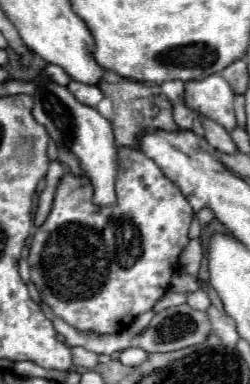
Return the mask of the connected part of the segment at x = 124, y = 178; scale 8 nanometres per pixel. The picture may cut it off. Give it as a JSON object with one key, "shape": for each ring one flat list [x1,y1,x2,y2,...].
{"shape":[[118,148,116,202,110,206,94,204,94,188,86,176,66,172,56,186,54,204,46,222,36,230,30,242,30,280,36,284,40,298,76,330,94,334,124,332,136,316,152,310,152,306,168,292,170,280,178,268,178,258,190,242,190,224,194,210,186,196,174,186,160,168,138,148]]}

